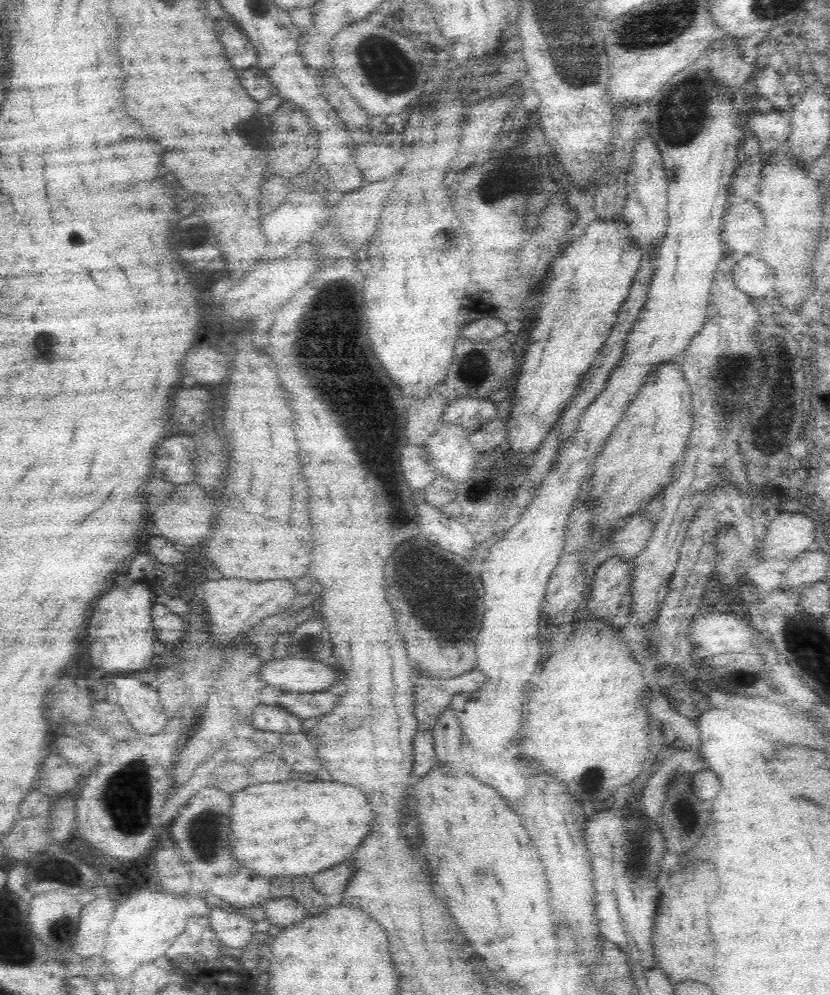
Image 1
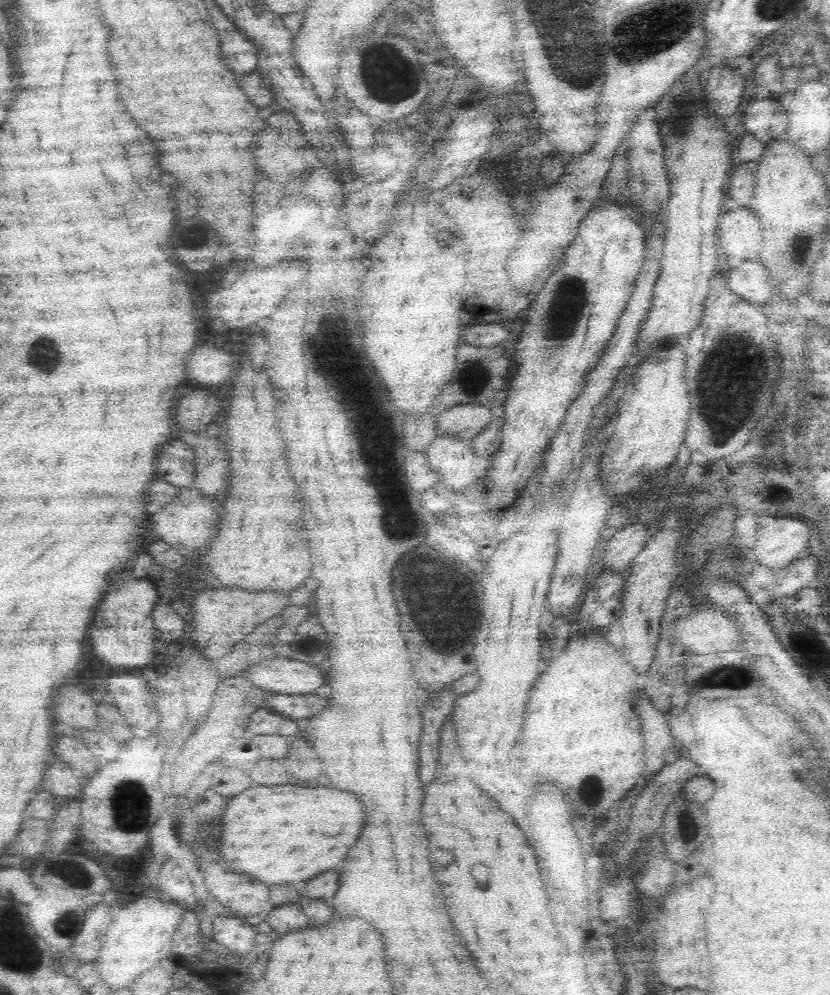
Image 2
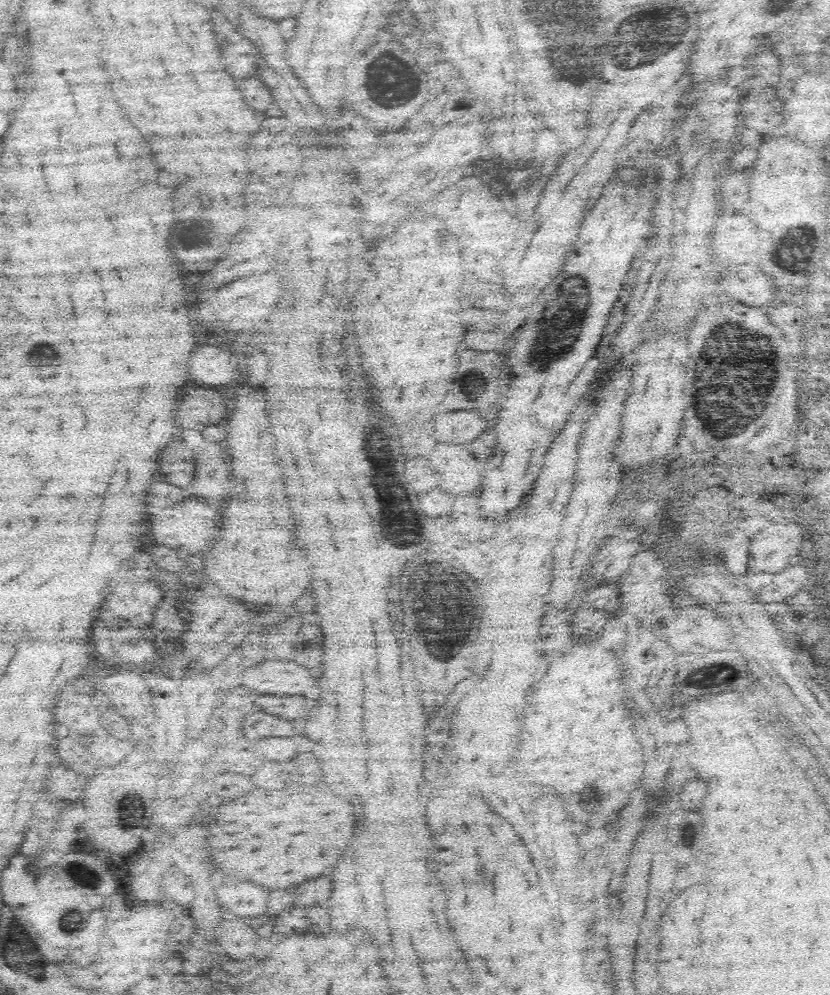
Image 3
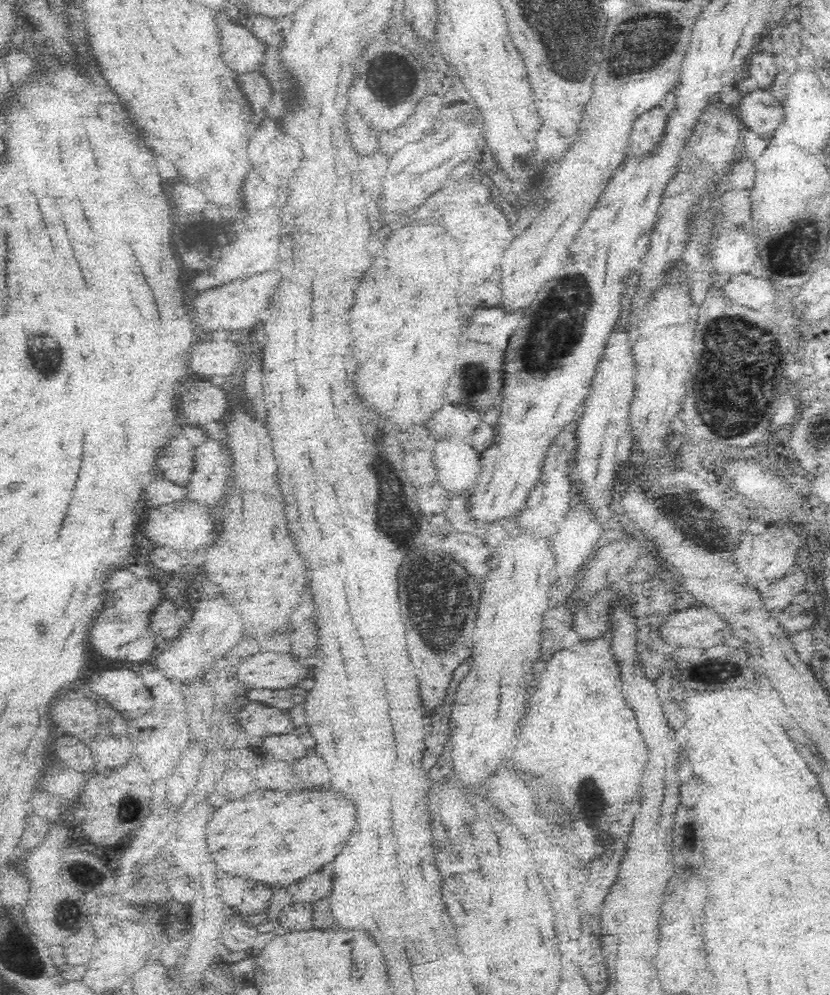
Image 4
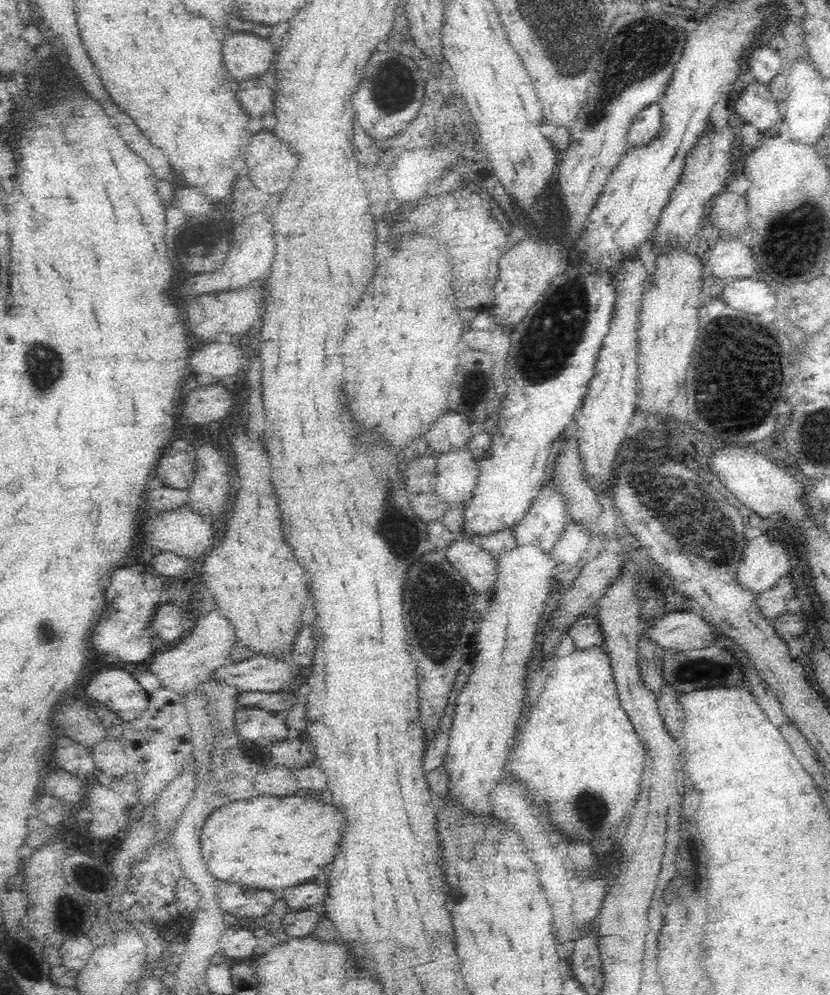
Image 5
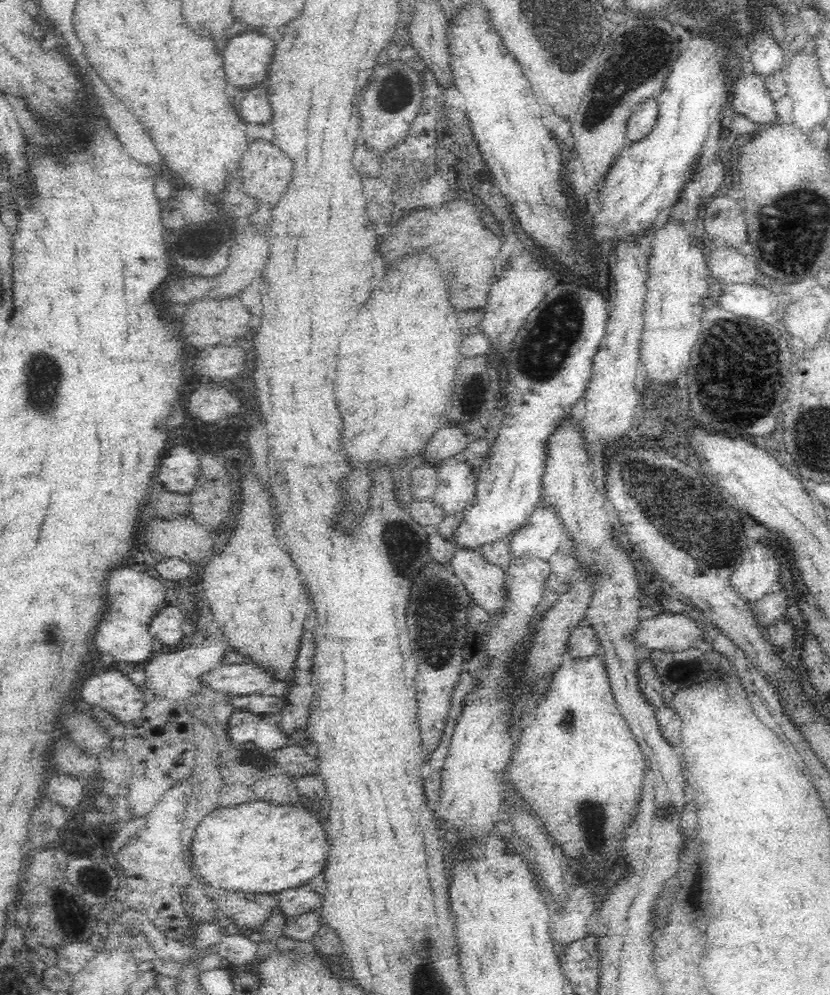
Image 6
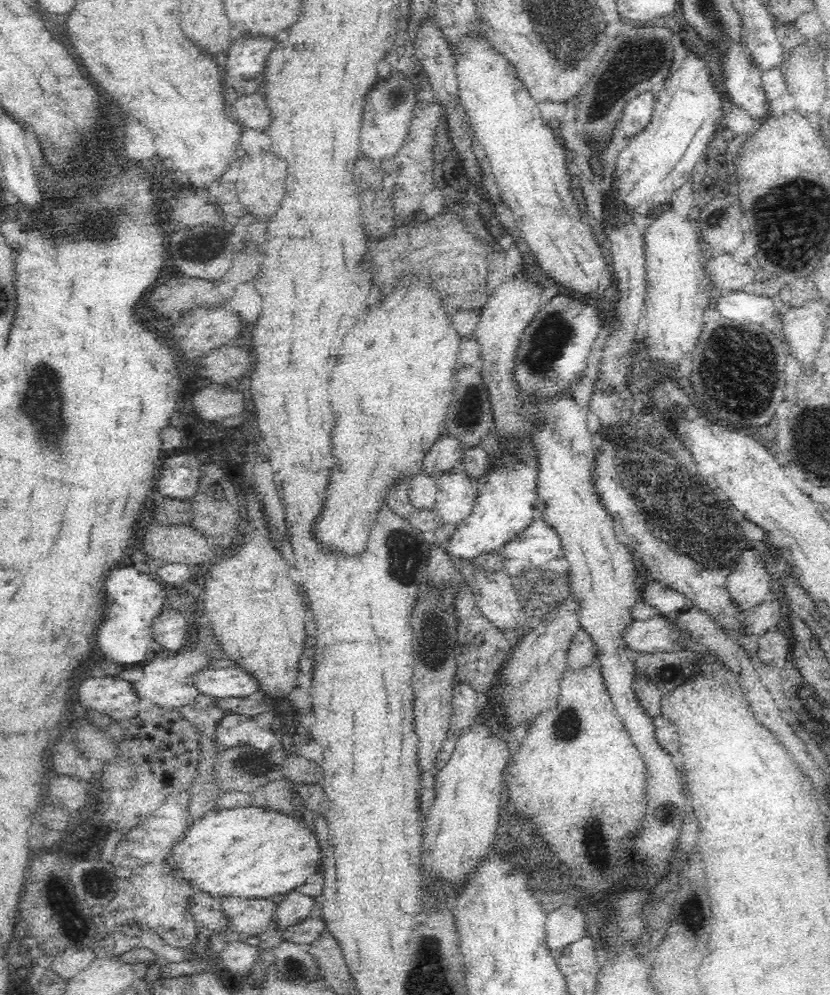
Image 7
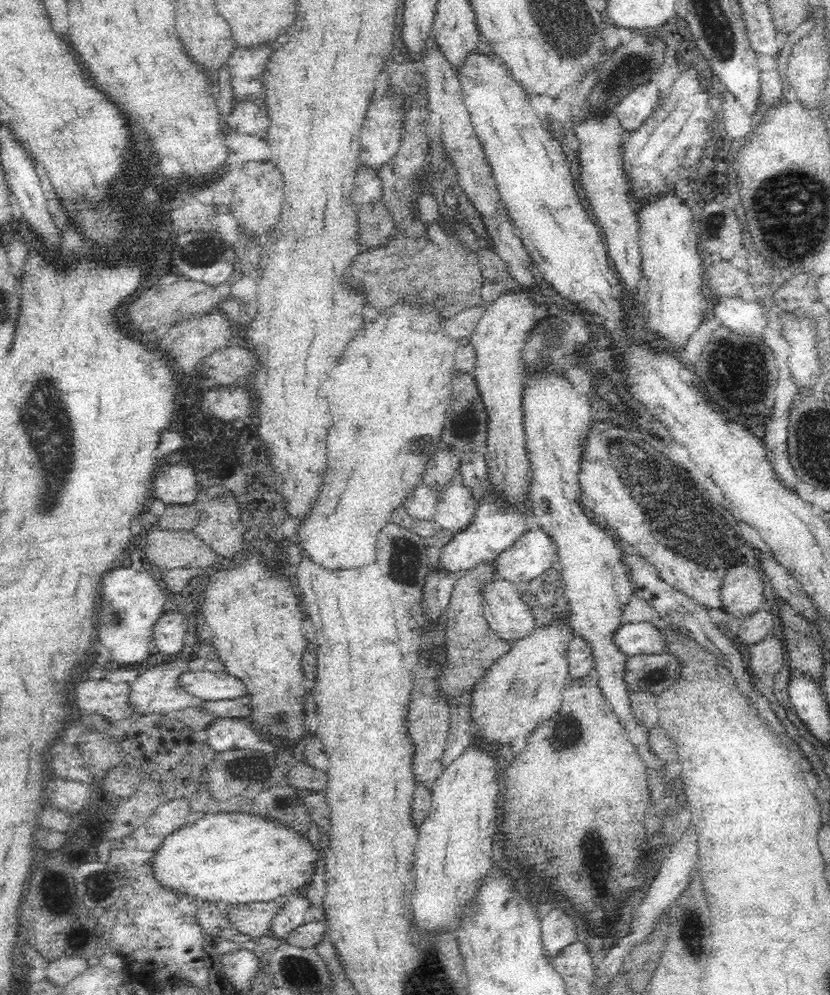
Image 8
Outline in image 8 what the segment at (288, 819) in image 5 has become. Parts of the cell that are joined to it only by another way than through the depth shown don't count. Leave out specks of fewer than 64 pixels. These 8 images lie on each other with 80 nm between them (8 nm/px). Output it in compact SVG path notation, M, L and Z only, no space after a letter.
M221 811L204 813L167 838L152 865L164 887L190 893L206 905L224 906L284 899L309 884L317 856L312 840L280 820Z

